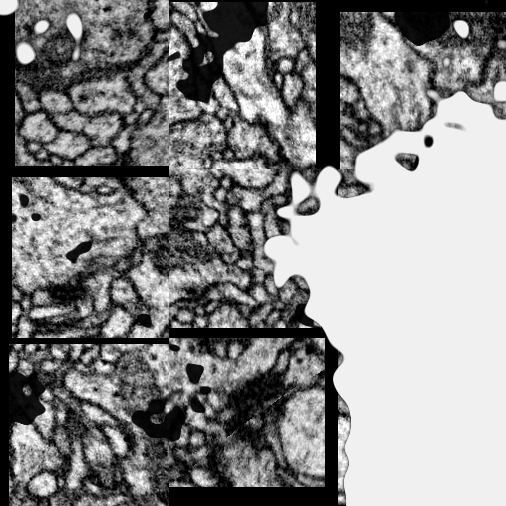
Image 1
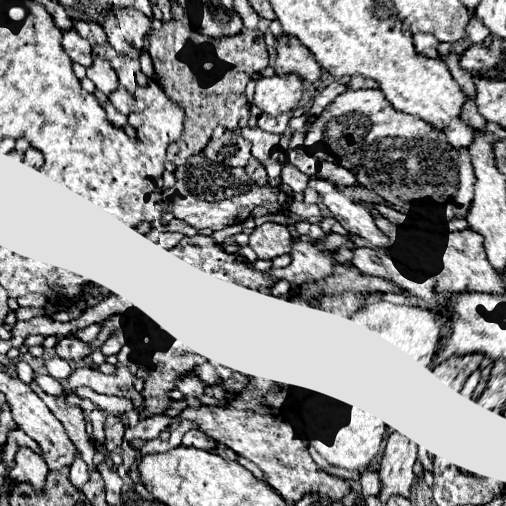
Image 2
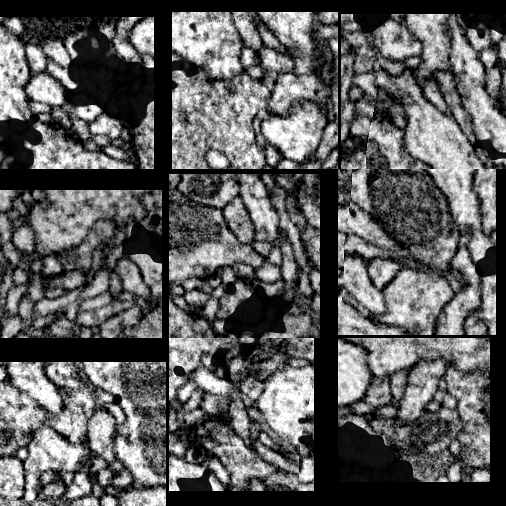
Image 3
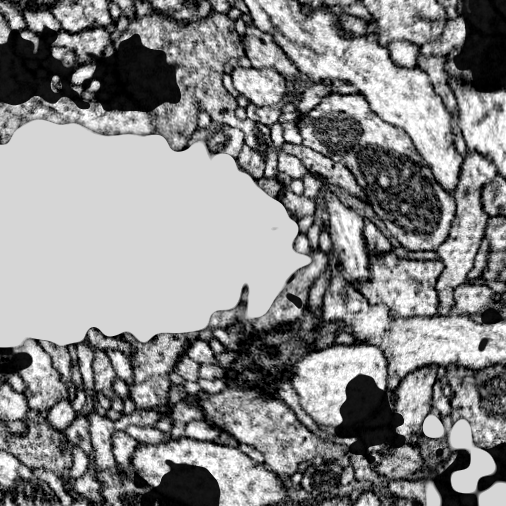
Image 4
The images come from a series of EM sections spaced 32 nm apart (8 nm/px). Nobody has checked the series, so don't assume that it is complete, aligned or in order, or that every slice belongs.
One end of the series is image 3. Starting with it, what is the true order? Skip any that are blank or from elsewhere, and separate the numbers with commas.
3, 1, 4, 2

